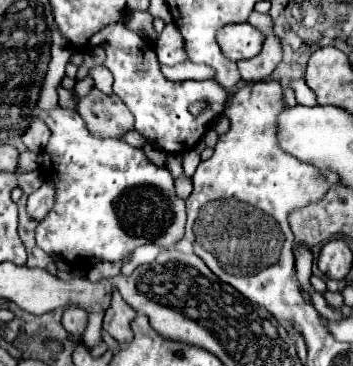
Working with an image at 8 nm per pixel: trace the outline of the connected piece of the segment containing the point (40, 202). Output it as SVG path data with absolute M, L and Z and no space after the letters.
M43 184L39 190L35 190L31 196L29 196L29 202L27 202L27 216L31 220L43 220L47 216L47 212L53 208L53 196L55 196L55 190L51 188L51 184Z

